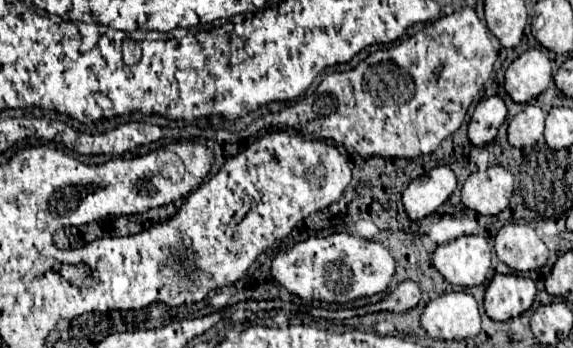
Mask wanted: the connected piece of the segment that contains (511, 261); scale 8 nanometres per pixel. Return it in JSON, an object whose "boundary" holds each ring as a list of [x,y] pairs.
{"boundary":[[[525,224],[503,226],[495,236],[495,252],[497,258],[515,272],[537,270],[545,266],[549,258],[549,248],[535,230]]]}

